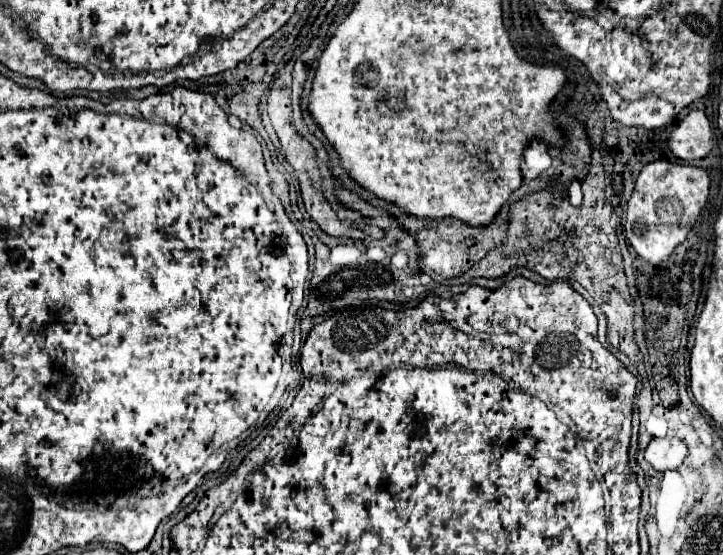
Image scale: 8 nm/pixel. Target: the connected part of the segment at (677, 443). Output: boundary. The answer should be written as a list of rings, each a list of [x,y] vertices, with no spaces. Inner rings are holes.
[[[651,438],[645,448],[645,460],[655,470],[677,470],[687,456],[687,446],[679,438]]]

